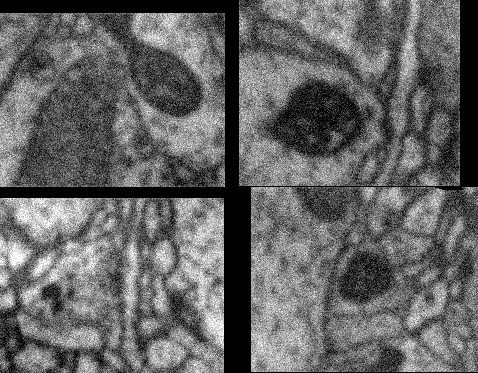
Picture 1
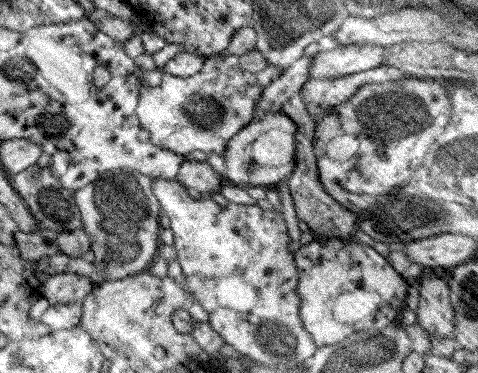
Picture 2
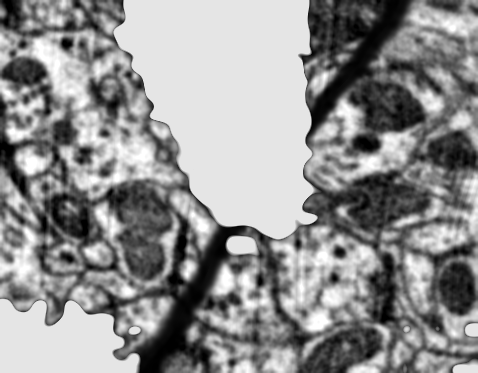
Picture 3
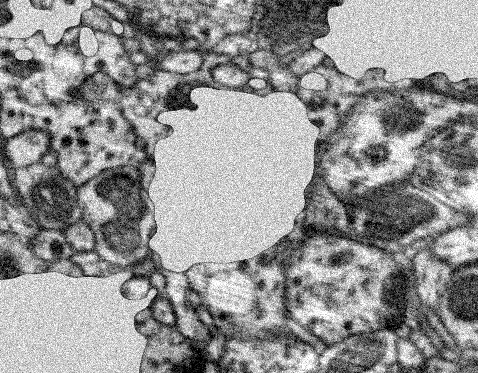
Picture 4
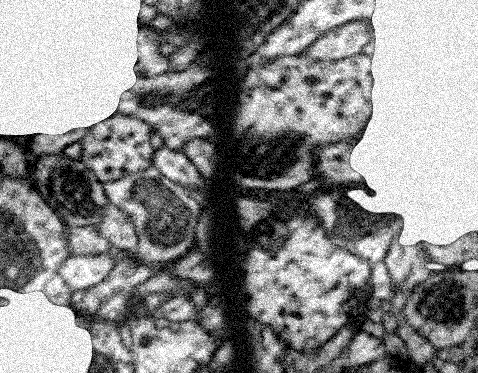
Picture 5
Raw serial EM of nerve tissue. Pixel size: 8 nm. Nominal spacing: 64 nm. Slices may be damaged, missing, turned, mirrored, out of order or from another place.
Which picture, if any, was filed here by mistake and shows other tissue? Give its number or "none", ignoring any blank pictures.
1

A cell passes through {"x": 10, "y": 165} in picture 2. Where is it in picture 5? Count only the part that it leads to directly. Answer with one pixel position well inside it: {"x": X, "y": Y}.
{"x": 50, "y": 141}

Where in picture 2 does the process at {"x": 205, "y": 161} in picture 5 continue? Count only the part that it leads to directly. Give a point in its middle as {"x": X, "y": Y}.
{"x": 194, "y": 175}

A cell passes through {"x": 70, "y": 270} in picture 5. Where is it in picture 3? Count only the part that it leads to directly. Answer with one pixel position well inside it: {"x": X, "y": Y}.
{"x": 84, "y": 298}

